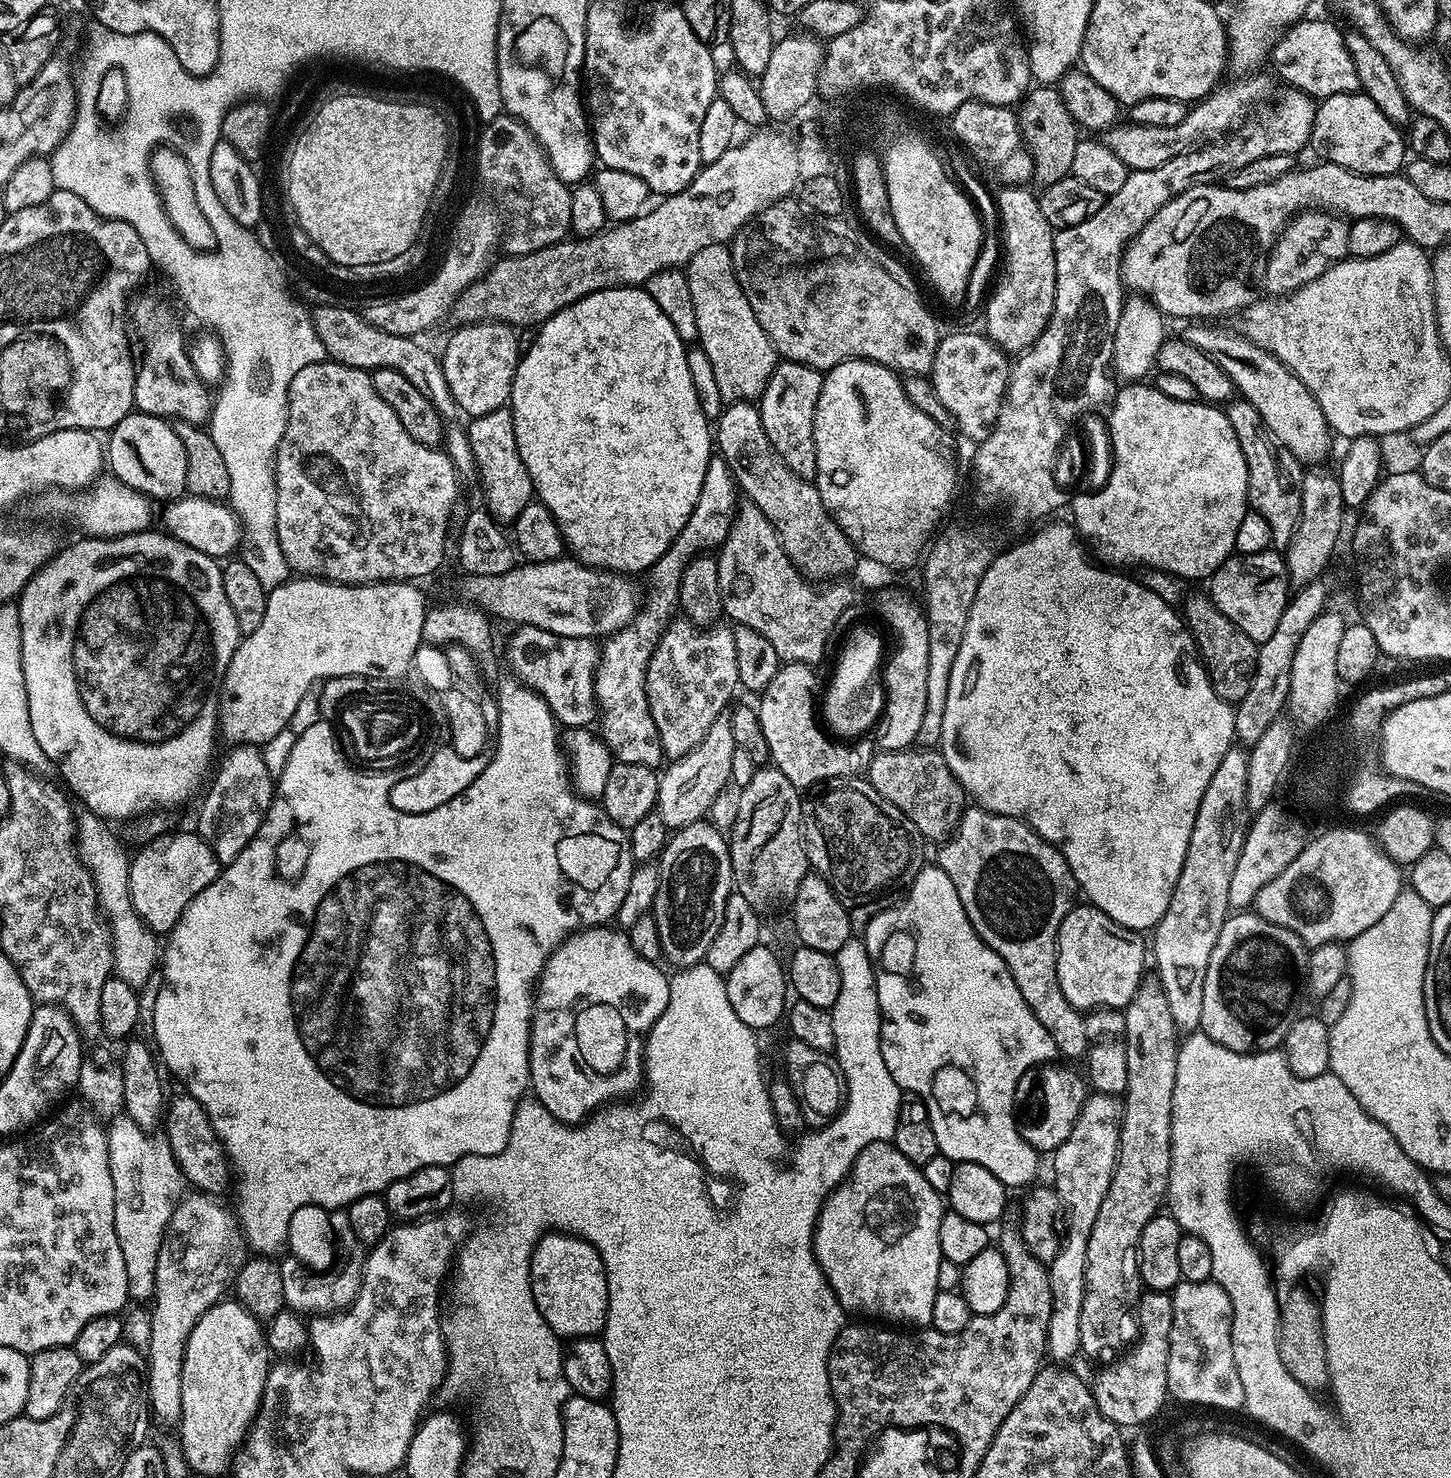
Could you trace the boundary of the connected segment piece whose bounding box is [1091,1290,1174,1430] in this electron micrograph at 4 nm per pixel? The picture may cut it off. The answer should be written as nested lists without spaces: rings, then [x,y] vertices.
[[[1145,1291],[1138,1301],[1138,1339],[1127,1354],[1117,1359],[1121,1360],[1113,1368],[1106,1369],[1097,1378],[1096,1384],[1091,1385],[1098,1410],[1102,1410],[1102,1414],[1110,1418],[1110,1422],[1114,1422],[1117,1428],[1136,1428],[1154,1419],[1163,1410],[1164,1400],[1169,1399],[1166,1366],[1170,1358],[1170,1330],[1173,1322],[1171,1295]]]

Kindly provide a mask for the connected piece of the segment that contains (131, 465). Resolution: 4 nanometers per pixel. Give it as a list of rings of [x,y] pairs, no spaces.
[[[139,410],[129,412],[106,436],[106,464],[111,475],[126,486],[138,490],[156,502],[179,500],[186,492],[186,446],[178,438],[175,427],[163,416],[151,416]]]

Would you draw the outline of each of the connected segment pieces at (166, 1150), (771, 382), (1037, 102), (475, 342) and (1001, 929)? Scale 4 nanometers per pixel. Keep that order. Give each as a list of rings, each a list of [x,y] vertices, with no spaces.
[[[116,1114],[111,1117],[112,1125],[107,1125],[108,1153],[110,1154],[110,1178],[114,1178],[114,1230],[118,1230],[118,1246],[122,1246],[122,1259],[126,1262],[126,1282],[128,1294],[133,1301],[151,1301],[156,1294],[156,1267],[158,1250],[166,1226],[172,1217],[174,1202],[181,1199],[186,1188],[186,1181],[180,1173],[178,1162],[170,1150],[167,1136],[157,1134],[147,1127],[134,1122],[127,1114]]]
[[[784,360],[777,363],[758,401],[762,426],[766,430],[766,438],[770,438],[770,446],[774,446],[774,450],[778,450],[778,458],[782,458],[782,462],[786,462],[786,466],[804,480],[816,479],[818,454],[814,450],[814,410],[818,406],[818,394],[822,394],[823,381],[821,369]]]
[[[1033,87],[1019,105],[1018,115],[1020,132],[1036,166],[1035,183],[1040,186],[1053,184],[1069,176],[1074,162],[1074,146],[1078,146],[1082,136],[1070,110],[1066,110],[1066,102],[1062,102],[1059,87]]]
[[[478,320],[474,324],[464,324],[444,344],[442,363],[446,374],[446,386],[450,386],[450,394],[454,398],[457,409],[465,412],[465,417],[490,414],[490,410],[505,407],[512,399],[512,383],[516,366],[520,363],[521,354],[516,341],[517,329],[501,320]]]
[[[979,806],[965,807],[964,811],[960,814],[960,822],[956,825],[956,831],[937,848],[940,849],[936,852],[935,863],[944,871],[946,878],[950,878],[950,882],[954,882],[954,890],[958,890],[958,898],[962,898],[962,910],[966,910],[966,918],[970,918],[974,930],[982,938],[982,942],[986,942],[986,946],[990,946],[990,950],[994,950],[994,954],[998,954],[998,958],[1002,958],[1006,962],[1006,966],[1010,970],[1014,982],[1018,982],[1018,990],[1022,990],[1022,998],[1026,998],[1026,1006],[1030,1006],[1034,1018],[1038,1018],[1038,1022],[1042,1022],[1042,1026],[1046,1029],[1046,1034],[1050,1034],[1057,1053],[1061,1057],[1083,1057],[1090,1047],[1085,1031],[1086,1016],[1081,1009],[1070,1006],[1070,1002],[1066,1002],[1066,994],[1062,994],[1062,986],[1058,986],[1058,974],[1056,973],[1056,935],[1062,926],[1062,918],[1066,918],[1066,914],[1070,914],[1070,910],[1078,900],[1076,879],[1064,855],[1055,846],[1044,841],[1023,820],[1018,820],[1015,816],[1000,816],[996,812],[990,812],[988,809]]]

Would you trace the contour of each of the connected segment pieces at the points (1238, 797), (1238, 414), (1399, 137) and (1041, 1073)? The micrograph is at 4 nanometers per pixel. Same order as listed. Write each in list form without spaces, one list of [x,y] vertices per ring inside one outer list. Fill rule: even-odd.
[[[1234,746],[1225,754],[1222,762],[1218,762],[1218,770],[1214,770],[1214,778],[1210,778],[1210,786],[1206,786],[1206,794],[1202,794],[1198,818],[1194,818],[1194,830],[1190,830],[1190,846],[1186,846],[1186,862],[1182,866],[1182,874],[1178,874],[1174,894],[1170,894],[1170,906],[1166,906],[1166,914],[1156,923],[1154,929],[1156,937],[1150,940],[1150,952],[1151,955],[1152,952],[1156,955],[1156,972],[1160,975],[1158,983],[1166,994],[1170,1015],[1180,1030],[1200,1028],[1202,986],[1206,982],[1206,966],[1210,966],[1214,942],[1218,942],[1218,934],[1222,934],[1222,926],[1230,912],[1228,906],[1230,877],[1234,875],[1234,866],[1238,866],[1238,854],[1242,854],[1242,846],[1250,823],[1246,802],[1248,755],[1243,747]]]
[[[1236,398],[1227,405],[1228,421],[1238,434],[1238,446],[1242,446],[1242,458],[1246,458],[1248,471],[1248,503],[1251,511],[1262,514],[1268,527],[1267,539],[1273,540],[1275,547],[1287,549],[1294,538],[1302,510],[1302,478],[1304,468],[1297,456],[1276,443],[1272,431],[1266,426],[1262,414],[1250,406],[1243,398]]]
[[[1363,92],[1334,94],[1316,104],[1310,148],[1320,155],[1317,157],[1321,161],[1337,164],[1351,172],[1363,176],[1394,176],[1406,164],[1406,136],[1400,132],[1403,131]]]
[[[1045,1062],[1026,1070],[1016,1087],[1016,1119],[1020,1133],[1022,1138],[1026,1138],[1026,1142],[1030,1142],[1030,1146],[1034,1146],[1041,1154],[1055,1152],[1058,1146],[1062,1146],[1062,1142],[1066,1142],[1066,1138],[1070,1138],[1070,1130],[1074,1130],[1074,1122],[1078,1122],[1078,1114],[1090,1095],[1089,1085],[1081,1073],[1079,1076],[1074,1069],[1056,1063]]]

